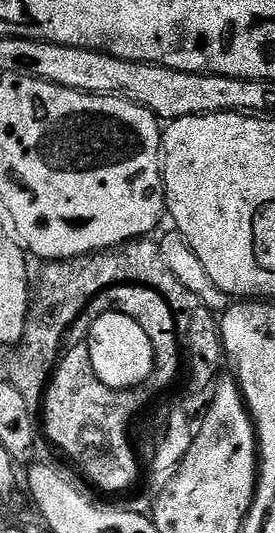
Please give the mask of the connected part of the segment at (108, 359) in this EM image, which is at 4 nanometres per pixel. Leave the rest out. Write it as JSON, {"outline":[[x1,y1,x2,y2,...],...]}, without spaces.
{"outline":[[107,310,104,314,97,315,87,330,85,345,89,348,89,360,97,380,110,390,142,387,155,373,156,355,153,344,134,313,122,314,119,310]]}

